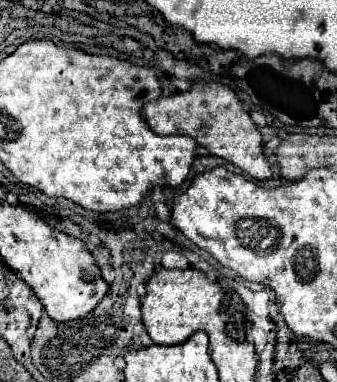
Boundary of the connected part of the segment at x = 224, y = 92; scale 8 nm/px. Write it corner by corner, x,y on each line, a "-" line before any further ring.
194,80
192,88
186,92
160,96
158,100
148,102
142,108
142,118
146,118
146,124
150,124
150,130
156,134
184,134
198,140
198,144
210,154
236,164
252,178
266,180
272,176
270,164
262,152
262,136
256,124
250,120
250,114
242,108
236,94
224,84

